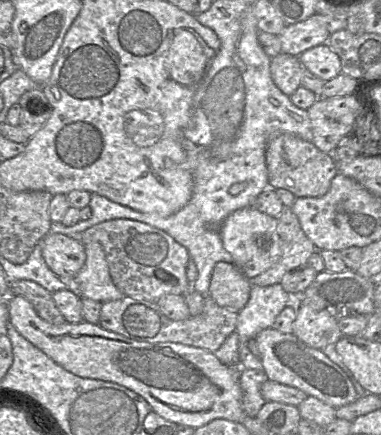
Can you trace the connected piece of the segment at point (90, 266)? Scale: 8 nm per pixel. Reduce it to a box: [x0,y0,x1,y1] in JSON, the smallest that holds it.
[73,242,124,303]

